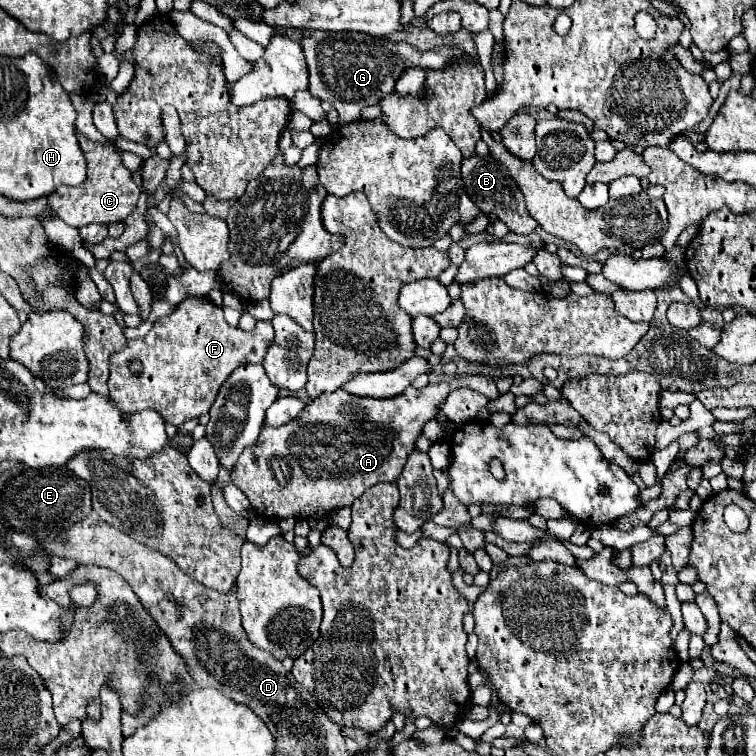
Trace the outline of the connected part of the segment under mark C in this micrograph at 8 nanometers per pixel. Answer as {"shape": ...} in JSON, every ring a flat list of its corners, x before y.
{"shape":[[77,132,79,146,87,160,87,180,77,186,59,186,49,196,49,206,57,210,57,216,67,222,69,226,87,226,87,224,103,224,103,222,123,222,135,208,135,202,139,198,139,188,131,180,131,172,121,164,119,154,115,154,111,148,105,148,97,142,91,142,81,132]]}

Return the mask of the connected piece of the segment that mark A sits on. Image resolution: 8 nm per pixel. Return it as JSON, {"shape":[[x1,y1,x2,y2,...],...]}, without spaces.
{"shape":[[457,376,421,390,409,386,393,398,353,398,343,388,311,400,305,410,281,428,263,426,257,444,245,448,231,468,231,482,247,496,253,512,265,518,309,520,351,506,367,488,399,478,423,424,437,418,449,392,471,388,497,398,495,378]]}

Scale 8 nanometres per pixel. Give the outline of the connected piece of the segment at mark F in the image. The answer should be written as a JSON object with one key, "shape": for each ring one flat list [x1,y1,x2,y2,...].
{"shape":[[187,296,173,310,173,314,157,318,145,338,129,340,125,350,113,354,111,376,109,376,109,400,117,410,123,410,125,414,153,408,167,422,181,426,187,420,199,418,201,414,209,412,221,384,235,368,243,364,261,364,274,336,270,321,257,321,251,332,243,332,241,328,229,326,223,318,223,310,215,306,209,298]]}

